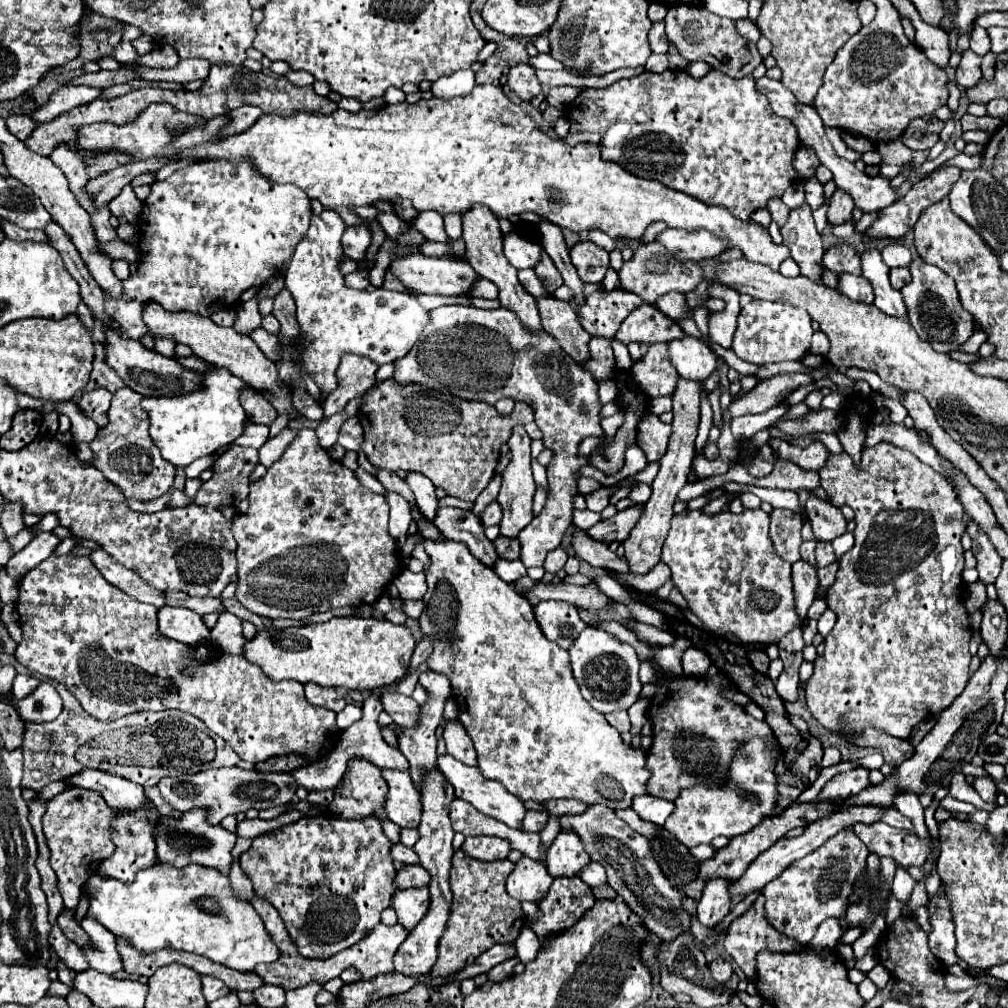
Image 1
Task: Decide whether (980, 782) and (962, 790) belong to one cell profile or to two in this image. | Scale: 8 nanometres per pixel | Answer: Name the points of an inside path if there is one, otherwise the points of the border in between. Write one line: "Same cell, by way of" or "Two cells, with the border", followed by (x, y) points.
Two cells, with the border (973, 784), (981, 799), (991, 803), (991, 805), (995, 805), (995, 807)

